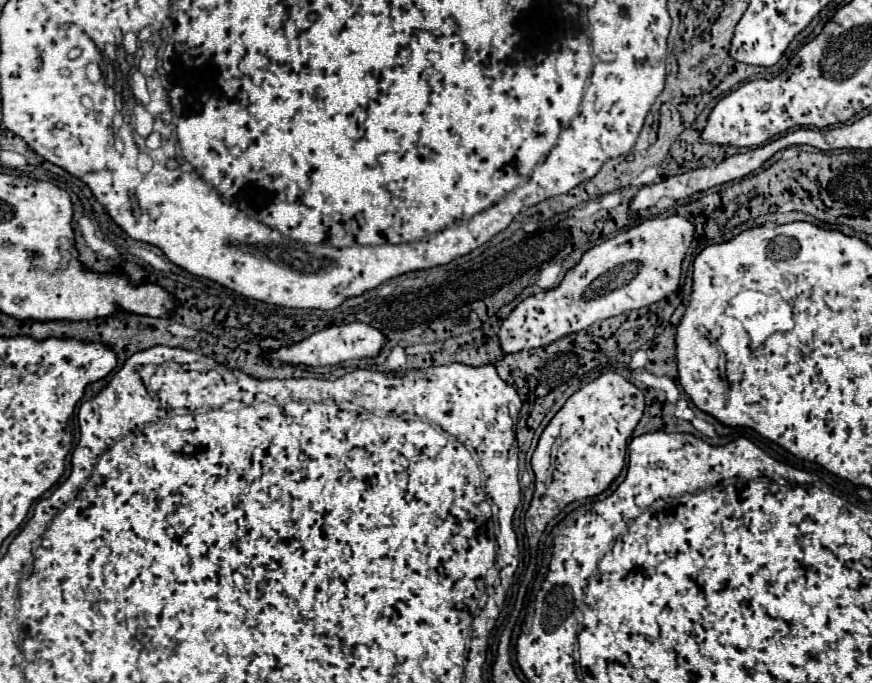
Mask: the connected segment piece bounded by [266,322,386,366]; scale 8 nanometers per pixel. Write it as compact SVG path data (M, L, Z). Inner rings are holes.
M352 322L346 326L330 326L322 332L312 334L310 338L302 340L300 344L280 348L276 352L266 354L268 360L278 360L284 364L306 364L306 366L330 366L330 364L340 364L344 360L354 360L354 358L368 358L376 356L382 348L386 338L372 326L362 324L362 322Z

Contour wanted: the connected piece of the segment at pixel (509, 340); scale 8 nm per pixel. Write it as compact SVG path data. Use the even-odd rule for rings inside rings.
M680 216L652 218L584 252L564 280L540 296L522 300L502 322L498 340L504 354L548 346L558 338L580 332L598 320L650 306L680 284L682 260L692 242L694 226Z

